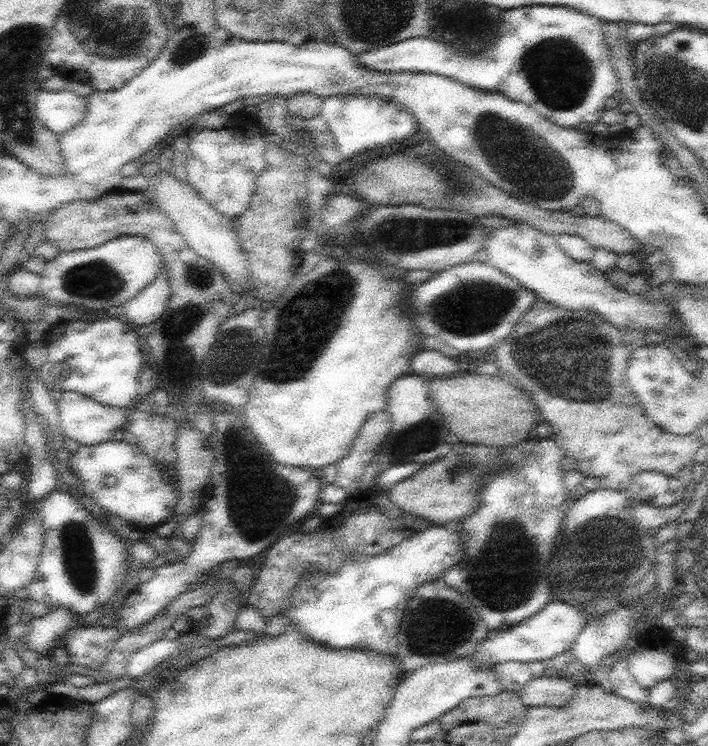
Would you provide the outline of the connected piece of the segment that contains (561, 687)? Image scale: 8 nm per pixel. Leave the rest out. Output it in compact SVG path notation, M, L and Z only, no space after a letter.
M543 674L521 690L521 699L529 707L562 708L574 698L577 685L567 677L546 677Z

